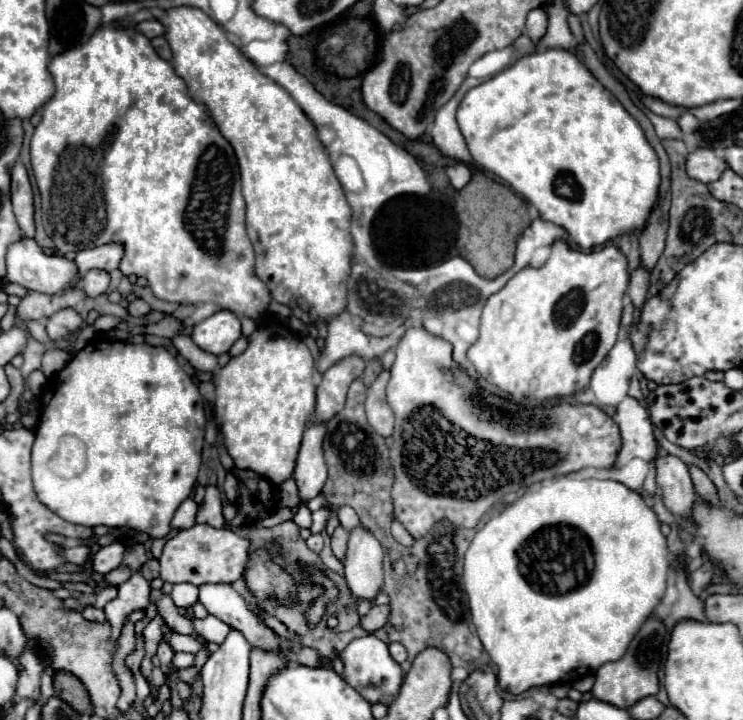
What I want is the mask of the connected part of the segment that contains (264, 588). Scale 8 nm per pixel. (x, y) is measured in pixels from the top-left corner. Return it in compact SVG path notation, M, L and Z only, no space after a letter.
M257 548L249 556L249 566L243 576L247 590L257 600L279 600L295 596L299 604L307 604L323 592L321 584L299 584L289 572L277 566L267 548Z

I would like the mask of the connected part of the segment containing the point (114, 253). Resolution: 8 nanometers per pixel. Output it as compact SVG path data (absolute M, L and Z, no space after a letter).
M111 242L111 244L103 244L99 248L89 248L89 250L81 250L75 258L77 266L79 266L79 272L85 274L87 270L93 270L93 268L99 268L99 270L115 270L119 268L119 262L125 254L125 248L123 244L117 244L117 242Z

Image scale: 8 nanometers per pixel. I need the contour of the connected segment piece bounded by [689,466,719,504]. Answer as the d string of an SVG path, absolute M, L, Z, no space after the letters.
M689 466L689 472L691 472L691 480L695 484L695 490L699 494L699 498L707 504L717 504L719 502L719 496L717 496L717 488L715 484L709 480L709 476L699 470L697 466Z

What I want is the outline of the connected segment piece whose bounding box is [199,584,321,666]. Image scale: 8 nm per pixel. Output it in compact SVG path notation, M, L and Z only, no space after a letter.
M201 584L201 586L199 586L199 602L207 608L209 614L217 616L219 620L223 620L225 624L229 624L231 628L241 630L251 646L261 646L261 648L265 648L265 650L277 650L277 648L279 648L279 650L283 650L283 652L287 654L289 660L295 660L295 662L305 664L305 666L321 666L319 654L317 654L315 650L311 650L311 648L295 650L295 646L293 646L289 640L277 636L271 628L267 628L263 622L259 622L259 618L249 610L247 602L233 590L231 584Z

